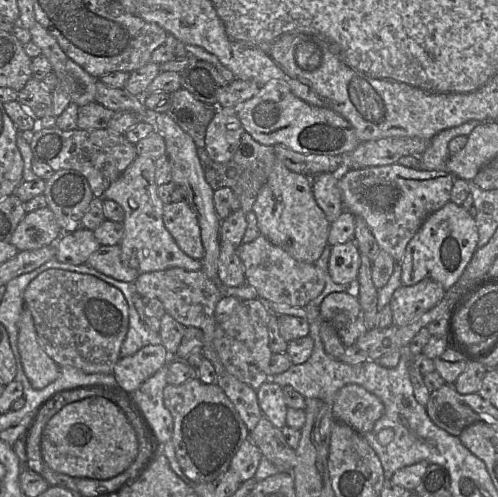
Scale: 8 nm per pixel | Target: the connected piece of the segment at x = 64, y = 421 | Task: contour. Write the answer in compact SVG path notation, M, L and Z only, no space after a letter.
M92 396L64 406L46 424L41 454L50 469L71 477L107 480L123 473L137 454L137 436L117 403Z

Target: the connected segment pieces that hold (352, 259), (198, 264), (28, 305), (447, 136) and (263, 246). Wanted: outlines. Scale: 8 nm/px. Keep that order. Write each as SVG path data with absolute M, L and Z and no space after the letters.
M354 240L330 247L328 272L335 283L357 283L360 252Z
M137 155L134 161L103 193L101 199L117 202L124 210L124 234L119 244L121 261L125 267L135 269L139 275L168 268L182 268L188 271L202 269L202 261L187 256L176 244L163 222L164 203L158 196L155 182L155 161Z
M48 269L27 286L24 308L31 312L41 347L58 366L71 366L88 374L113 374L114 366L121 358L121 346L129 327L128 304L118 288L89 274Z
M471 120L459 126L445 129L437 134L420 156L420 165L418 170L447 171L447 160L451 155L448 149L448 144L451 139L459 135L468 136L480 123L481 122L478 120Z
M259 235L254 241L242 243L237 254L244 265L246 283L255 288L259 297L277 304L306 307L325 287L325 274L315 264L294 259L282 248Z

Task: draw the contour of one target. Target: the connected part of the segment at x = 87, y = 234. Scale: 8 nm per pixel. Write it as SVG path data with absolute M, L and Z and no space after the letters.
M80 227L72 233L60 236L55 243L55 259L72 265L82 265L100 246L93 231Z

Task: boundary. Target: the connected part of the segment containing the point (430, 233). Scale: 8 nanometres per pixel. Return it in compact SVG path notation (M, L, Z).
M451 200L431 214L406 246L400 261L402 285L429 278L450 289L461 277L478 249L479 234L474 217Z

